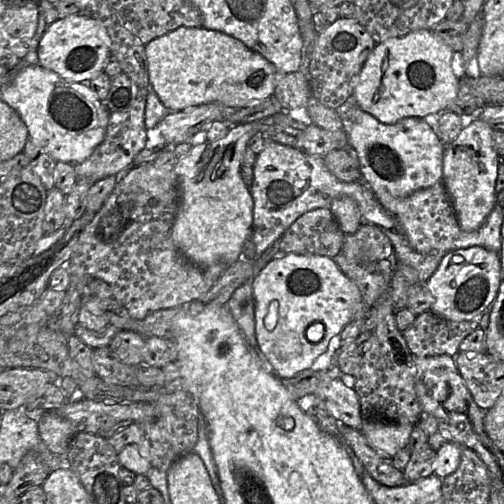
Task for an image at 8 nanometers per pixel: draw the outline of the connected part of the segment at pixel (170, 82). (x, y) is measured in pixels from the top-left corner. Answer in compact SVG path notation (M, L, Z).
M179 27L145 45L149 83L169 112L179 112L206 103L220 102L241 108L273 96L278 77L275 66L240 40L204 27Z

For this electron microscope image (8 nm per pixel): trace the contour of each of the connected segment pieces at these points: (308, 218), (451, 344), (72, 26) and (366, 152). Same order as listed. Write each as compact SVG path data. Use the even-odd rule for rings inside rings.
M316 208L302 214L285 231L280 238L280 251L334 258L345 236L329 208Z
M426 311L402 335L415 357L454 357L460 351L462 340L478 328L478 320L455 322Z
M83 14L58 18L47 24L38 48L38 63L71 82L88 83L101 73L110 59L110 38L104 26Z
M352 97L335 110L348 134L349 147L357 153L361 180L367 185L380 185L393 197L404 198L442 181L445 149L423 118L408 117L395 124L384 124L364 112Z

